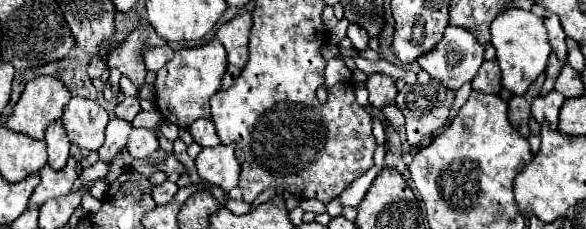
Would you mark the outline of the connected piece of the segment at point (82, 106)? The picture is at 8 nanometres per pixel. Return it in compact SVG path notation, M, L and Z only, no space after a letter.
M73 97L63 109L61 123L71 143L79 145L81 149L97 151L105 141L109 115L97 101Z

